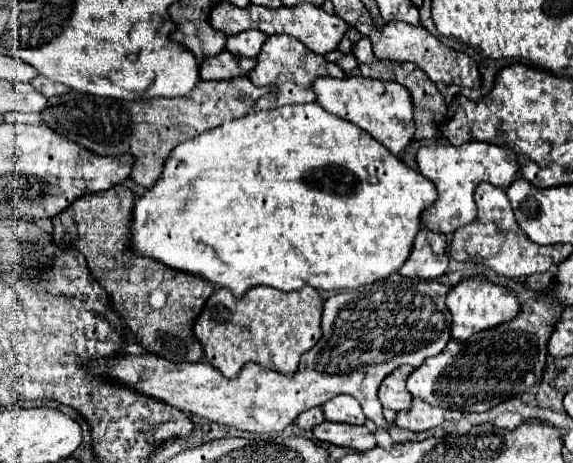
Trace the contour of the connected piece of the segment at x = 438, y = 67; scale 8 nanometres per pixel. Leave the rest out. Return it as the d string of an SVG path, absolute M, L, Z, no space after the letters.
M389 21L383 29L373 29L369 35L373 43L373 55L377 59L393 59L393 61L411 61L419 69L427 73L433 83L455 83L459 87L477 87L481 83L477 65L471 57L451 47L445 47L437 37L433 37L421 25L409 25L403 21Z

